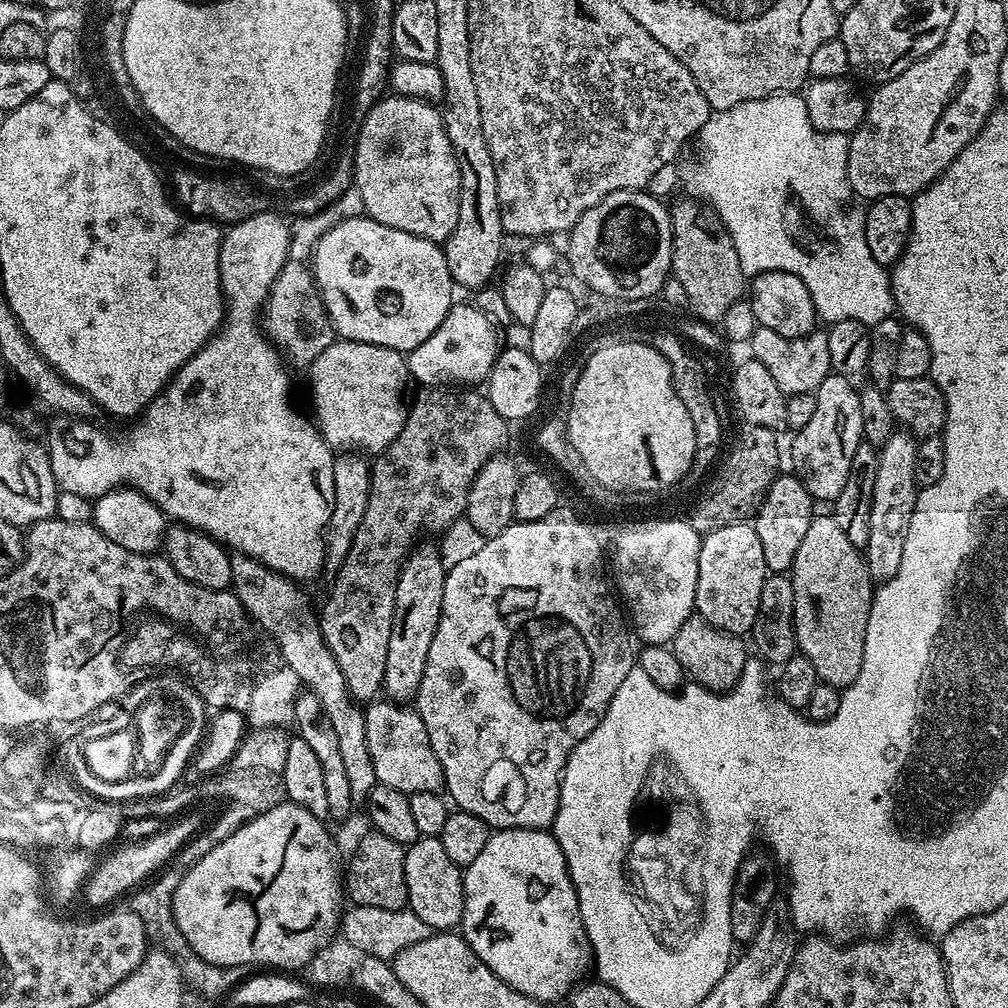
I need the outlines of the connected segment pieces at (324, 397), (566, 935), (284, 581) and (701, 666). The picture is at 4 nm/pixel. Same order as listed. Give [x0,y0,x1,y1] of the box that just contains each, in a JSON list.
[[306,338,410,454],[462,828,594,1002],[229,554,377,798],[670,614,750,692]]

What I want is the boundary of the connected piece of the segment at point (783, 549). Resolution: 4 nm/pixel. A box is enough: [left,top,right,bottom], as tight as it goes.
[754,474,814,574]

